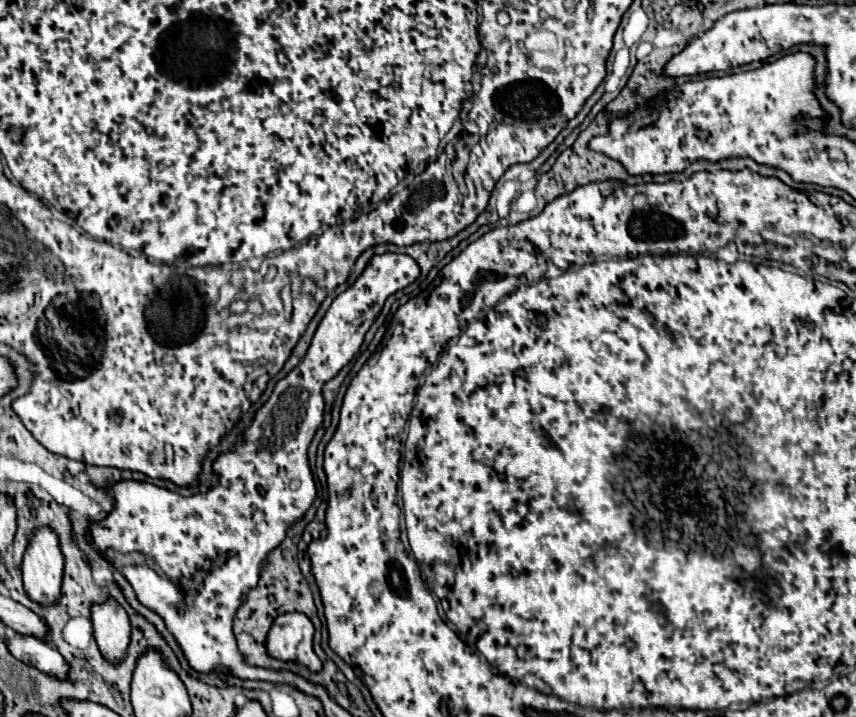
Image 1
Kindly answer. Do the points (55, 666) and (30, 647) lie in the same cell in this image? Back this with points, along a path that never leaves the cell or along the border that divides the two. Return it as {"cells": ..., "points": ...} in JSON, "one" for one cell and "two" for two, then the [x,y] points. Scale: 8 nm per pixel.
{"cells":"one","points":[[43,653]]}

